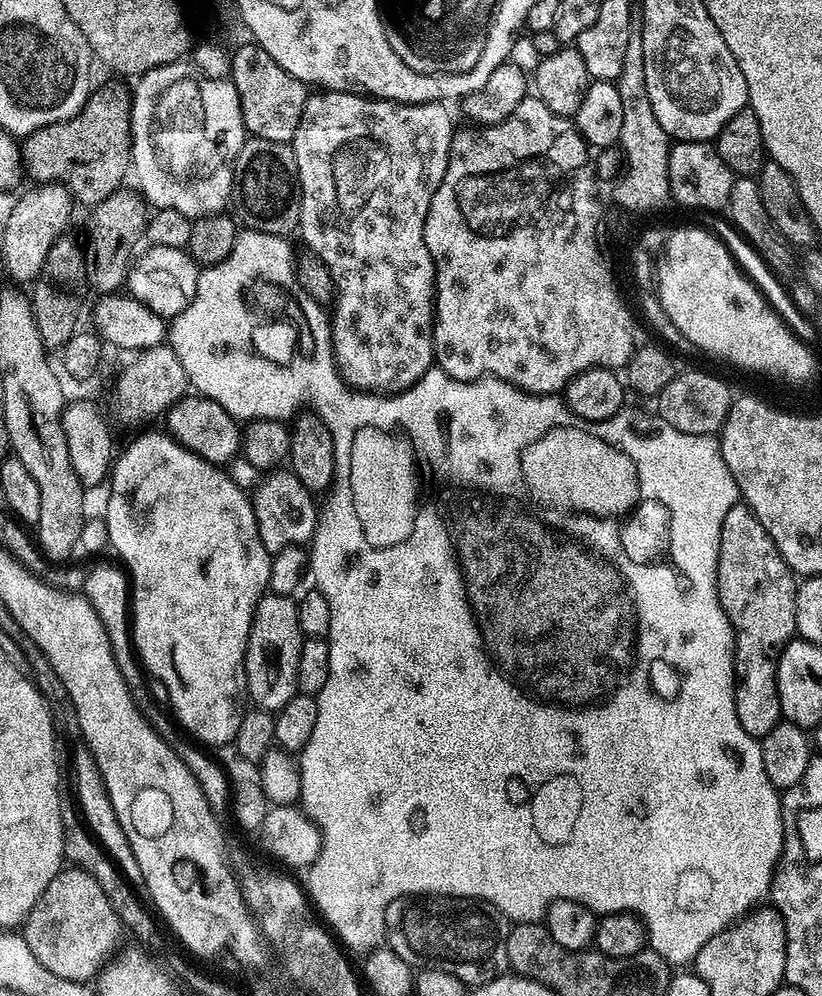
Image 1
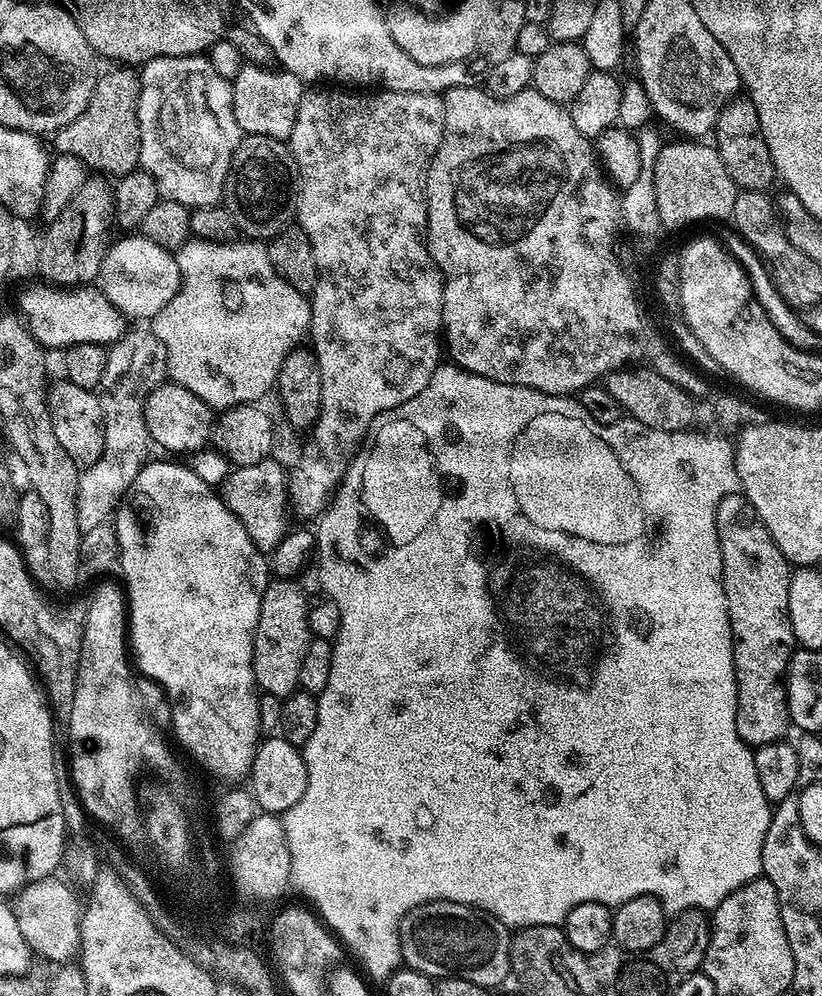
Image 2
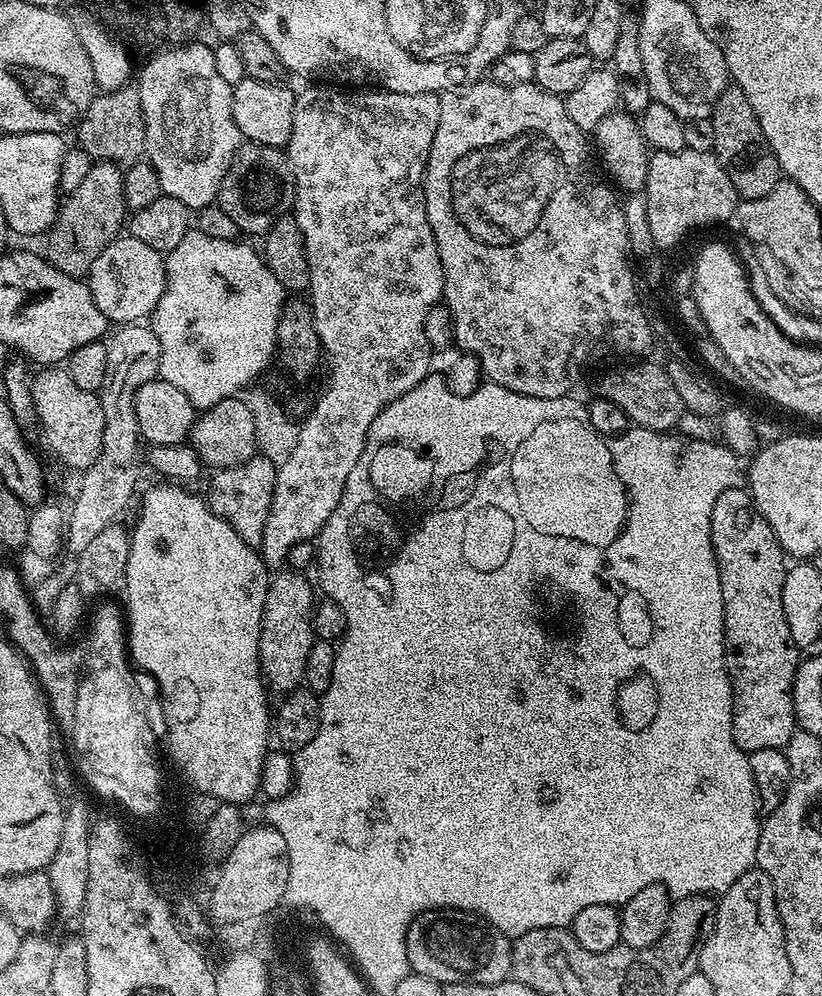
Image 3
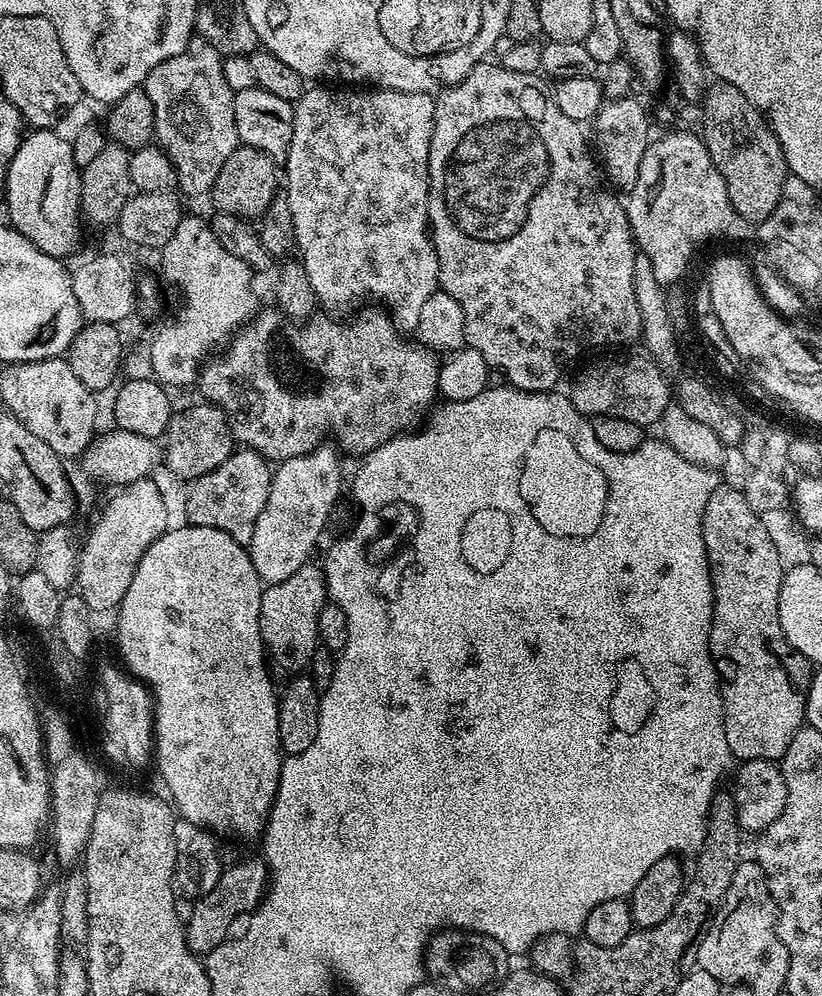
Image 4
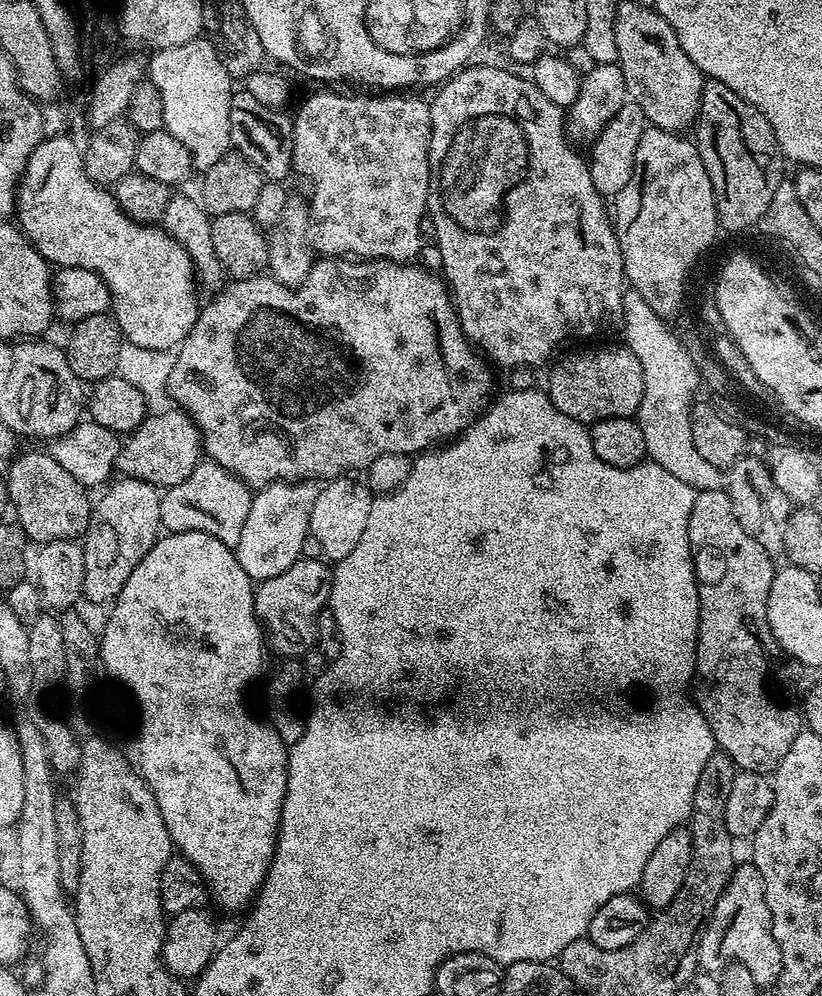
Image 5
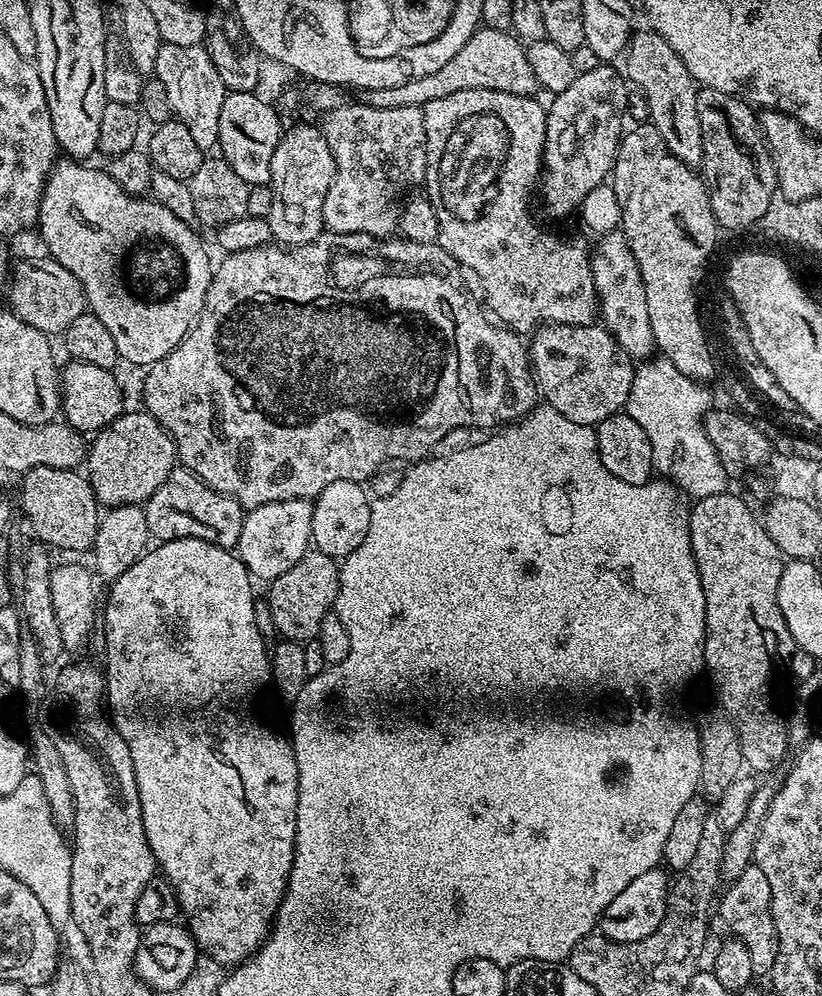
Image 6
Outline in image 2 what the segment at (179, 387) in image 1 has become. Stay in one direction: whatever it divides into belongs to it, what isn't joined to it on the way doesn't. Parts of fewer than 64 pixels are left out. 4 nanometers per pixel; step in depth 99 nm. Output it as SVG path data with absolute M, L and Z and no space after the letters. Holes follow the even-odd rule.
M147 327L125 331L121 340L116 341L107 349L107 360L105 362L105 373L102 374L98 387L100 405L102 406L102 426L104 427L104 441L102 442L102 458L94 462L89 468L80 473L80 489L78 490L78 522L81 529L87 530L99 524L107 525L110 517L120 507L120 501L130 490L134 478L138 478L138 470L149 459L148 448L153 447L150 434L146 430L146 402L150 394L158 385L169 379L168 363L166 362L166 350L162 342Z

